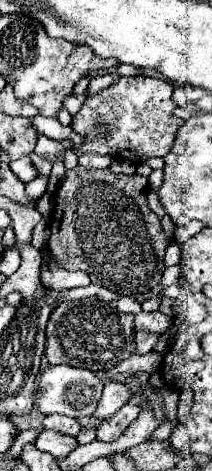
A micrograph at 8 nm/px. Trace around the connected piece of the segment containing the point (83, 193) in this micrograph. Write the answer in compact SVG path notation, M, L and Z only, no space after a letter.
M75 167L65 173L57 195L53 215L49 217L51 237L47 241L47 251L53 255L55 263L67 271L85 271L95 285L101 285L119 297L137 297L149 293L161 283L167 269L163 257L169 247L169 235L165 235L159 217L147 207L147 177L143 175L123 175L109 169L85 169Z

